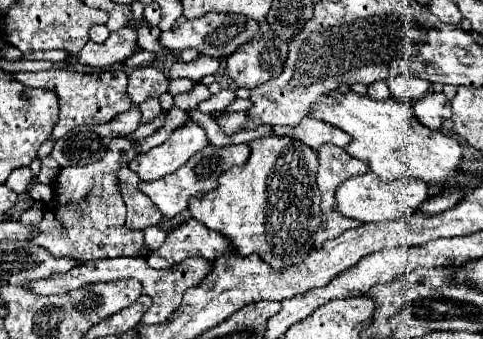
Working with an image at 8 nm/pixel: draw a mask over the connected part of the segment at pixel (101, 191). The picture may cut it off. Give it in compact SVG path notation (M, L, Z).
M118 137L114 143L110 143L104 159L98 163L60 169L54 181L54 199L44 207L44 219L38 225L42 231L34 237L32 243L46 247L52 255L74 255L80 265L104 257L138 255L138 251L146 247L144 233L124 227L126 207L122 203L122 195L118 195L116 179L118 167L122 167L122 163L130 163L132 157L136 157L134 141Z

